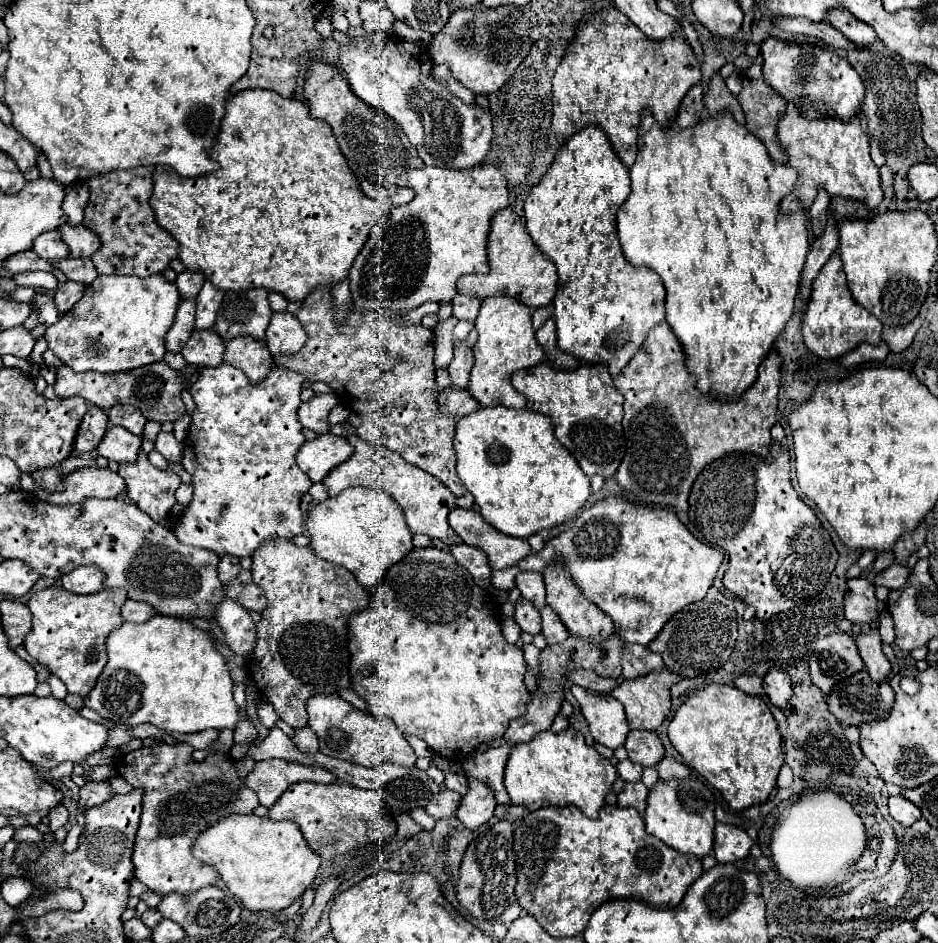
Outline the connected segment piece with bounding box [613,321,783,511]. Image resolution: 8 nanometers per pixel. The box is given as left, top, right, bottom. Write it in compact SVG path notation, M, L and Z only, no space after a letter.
M663 321L655 325L645 343L623 367L613 385L623 393L623 429L631 441L615 477L627 491L627 497L643 507L671 507L687 511L687 497L693 481L705 463L713 463L729 451L749 451L769 459L771 427L777 413L777 391L781 379L781 355L771 351L763 363L753 387L735 401L717 401L697 389L697 379L687 371L687 355Z

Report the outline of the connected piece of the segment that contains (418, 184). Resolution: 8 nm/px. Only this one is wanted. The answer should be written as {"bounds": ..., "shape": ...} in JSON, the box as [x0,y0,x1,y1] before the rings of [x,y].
{"bounds":[349,163,509,311],"shape":[[[479,163],[479,167],[469,167],[465,171],[453,171],[445,167],[409,169],[405,171],[397,185],[409,187],[415,191],[415,199],[407,205],[393,207],[389,221],[381,225],[383,229],[371,231],[365,241],[359,257],[355,257],[349,281],[351,281],[351,299],[353,307],[359,311],[411,311],[425,301],[451,301],[455,295],[455,283],[461,275],[467,273],[487,273],[487,237],[493,215],[509,205],[507,181],[497,165]]]}

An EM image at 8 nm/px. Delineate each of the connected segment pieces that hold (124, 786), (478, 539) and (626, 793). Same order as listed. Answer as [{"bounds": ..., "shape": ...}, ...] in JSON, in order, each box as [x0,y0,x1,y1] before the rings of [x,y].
[{"bounds":[107,777,133,795],"shape":[[[111,777],[111,779],[107,781],[107,783],[111,785],[111,789],[113,789],[113,793],[117,793],[117,795],[127,794],[133,790],[132,786],[129,785],[121,777]]]},{"bounds":[449,507,531,569],"shape":[[[455,507],[449,513],[449,525],[467,545],[483,547],[483,551],[489,557],[491,569],[513,567],[513,565],[517,565],[519,559],[523,559],[525,555],[531,553],[527,539],[509,537],[509,535],[497,531],[475,509]]]},{"bounds":[617,781,649,815],"shape":[[[643,781],[625,783],[623,791],[617,795],[617,805],[619,807],[635,807],[643,815],[645,803],[647,803],[647,793],[649,793],[649,789],[643,785]]]}]

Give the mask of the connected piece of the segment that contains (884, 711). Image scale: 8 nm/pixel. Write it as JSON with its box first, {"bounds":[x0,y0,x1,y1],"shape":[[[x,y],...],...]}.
{"bounds":[827,671,895,727],"shape":[[[859,671],[835,685],[835,689],[827,697],[827,705],[829,705],[829,711],[839,719],[843,727],[849,727],[849,725],[859,727],[861,723],[867,723],[867,721],[885,719],[893,707],[893,699],[895,699],[895,693],[887,681],[873,681],[867,671]]]}

